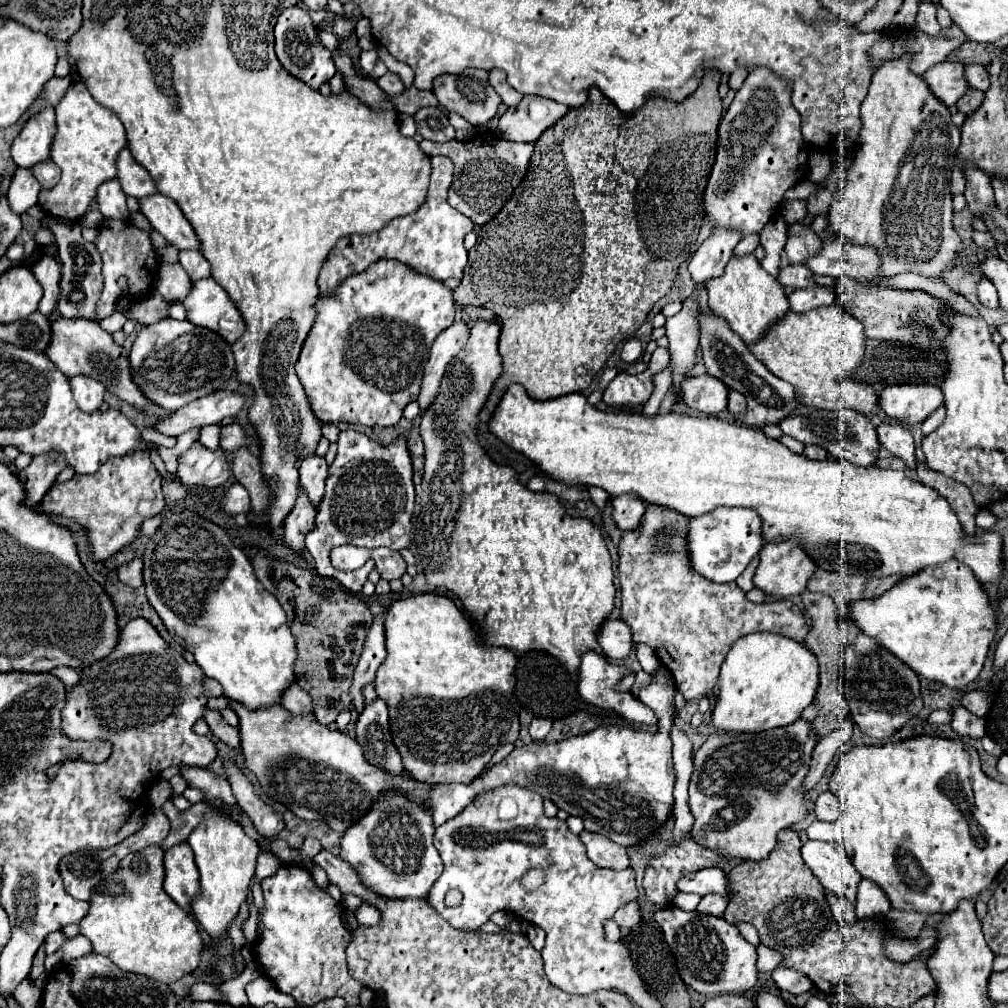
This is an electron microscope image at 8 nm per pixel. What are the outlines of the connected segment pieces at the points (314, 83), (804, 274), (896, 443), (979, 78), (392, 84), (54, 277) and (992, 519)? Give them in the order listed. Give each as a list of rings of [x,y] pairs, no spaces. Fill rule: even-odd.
[[[294,5],[294,7],[288,7],[286,11],[282,11],[282,15],[278,17],[278,23],[274,27],[274,37],[276,37],[278,61],[296,79],[302,79],[312,89],[320,89],[324,83],[328,83],[334,77],[336,67],[332,61],[332,55],[320,43],[320,39],[316,35],[316,27],[306,9],[302,9],[300,5]]]
[[[788,265],[788,267],[780,269],[778,281],[782,287],[792,287],[792,289],[818,287],[818,283],[814,281],[814,273],[804,265]]]
[[[886,425],[878,427],[878,441],[884,449],[904,461],[908,469],[916,469],[916,455],[914,455],[914,439],[910,431],[902,425]]]
[[[980,63],[966,65],[966,79],[974,89],[986,91],[986,87],[990,87],[990,73],[986,71],[986,65],[980,65]]]
[[[386,73],[384,77],[380,77],[378,79],[378,85],[388,93],[388,95],[400,95],[402,91],[404,91],[404,85],[402,85],[402,81],[398,79],[398,75],[394,75],[394,73]]]
[[[42,257],[36,265],[34,265],[34,277],[38,279],[38,283],[44,289],[44,297],[40,299],[38,311],[46,317],[52,315],[52,311],[58,305],[58,297],[60,297],[60,265],[52,259],[52,257]]]
[[[980,509],[980,513],[978,513],[978,517],[976,517],[976,525],[980,527],[980,529],[992,529],[992,525],[996,525],[996,521],[998,521],[998,517],[988,509]]]

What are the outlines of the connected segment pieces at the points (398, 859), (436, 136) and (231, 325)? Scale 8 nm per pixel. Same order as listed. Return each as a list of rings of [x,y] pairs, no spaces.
[[[386,795],[342,837],[340,859],[356,871],[368,891],[374,891],[382,899],[426,897],[434,881],[442,875],[442,859],[432,843],[432,817],[422,809],[418,801],[410,801],[404,795]]]
[[[422,107],[414,113],[416,129],[424,139],[446,143],[454,139],[454,127],[448,123],[448,113],[440,107]]]
[[[212,277],[192,285],[184,307],[190,323],[220,333],[228,343],[236,343],[246,331],[246,323],[242,321],[236,303]]]

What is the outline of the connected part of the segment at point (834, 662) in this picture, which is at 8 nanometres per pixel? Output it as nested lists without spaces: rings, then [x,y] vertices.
[[[806,591],[802,595],[802,601],[806,605],[808,615],[812,617],[812,627],[810,627],[810,633],[806,637],[806,647],[818,657],[818,663],[820,663],[820,687],[818,687],[818,693],[816,693],[816,699],[820,703],[820,713],[812,721],[812,725],[814,725],[818,735],[826,735],[826,733],[838,729],[840,721],[848,713],[848,705],[844,703],[844,699],[840,695],[840,675],[842,675],[842,669],[844,669],[842,659],[844,659],[844,647],[846,647],[848,631],[846,631],[846,625],[840,621],[838,607],[834,607],[834,601],[830,601],[828,595]]]

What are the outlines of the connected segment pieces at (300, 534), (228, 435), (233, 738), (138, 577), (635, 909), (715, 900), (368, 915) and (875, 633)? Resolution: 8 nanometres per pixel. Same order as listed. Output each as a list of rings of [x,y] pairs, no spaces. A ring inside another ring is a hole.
[[[300,487],[296,503],[294,503],[290,515],[286,515],[286,519],[284,519],[284,537],[290,547],[294,547],[294,549],[304,547],[304,535],[312,529],[314,515],[316,515],[316,509],[310,507],[310,499],[306,499],[306,491],[302,491],[302,487]]]
[[[232,423],[232,425],[226,425],[222,427],[222,437],[220,437],[220,447],[234,453],[242,447],[248,447],[248,437],[246,437],[246,431],[244,427],[240,427],[238,423]]]
[[[206,709],[204,719],[206,719],[206,723],[210,725],[210,731],[212,731],[222,743],[226,743],[226,745],[232,747],[232,749],[240,749],[240,731],[238,731],[238,727],[228,725],[228,723],[222,719],[222,715],[220,715],[218,711],[212,711],[212,709]]]
[[[134,559],[118,569],[118,577],[122,583],[128,583],[130,587],[140,587],[142,585],[142,559]]]
[[[632,901],[624,907],[620,907],[614,915],[614,921],[622,927],[622,929],[632,929],[636,923],[640,923],[640,905],[638,901]]]
[[[706,895],[706,897],[702,897],[696,913],[698,915],[718,915],[718,917],[722,917],[724,911],[726,911],[726,905],[728,905],[728,901],[724,897],[720,897],[720,895]]]
[[[362,903],[356,917],[358,917],[358,923],[362,923],[362,925],[378,925],[382,921],[382,913],[370,903]]]
[[[942,563],[896,583],[878,599],[858,599],[850,603],[854,625],[870,635],[880,647],[902,659],[916,675],[944,683],[950,689],[966,689],[988,655],[996,633],[996,615],[974,573],[958,563]]]

